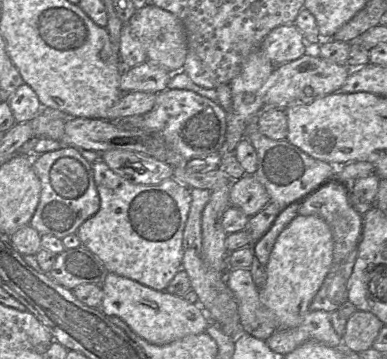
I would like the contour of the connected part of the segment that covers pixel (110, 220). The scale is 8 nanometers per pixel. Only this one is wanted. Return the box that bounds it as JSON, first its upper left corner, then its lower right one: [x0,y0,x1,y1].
[75,160,192,291]

